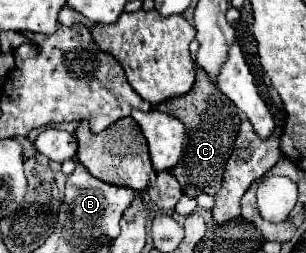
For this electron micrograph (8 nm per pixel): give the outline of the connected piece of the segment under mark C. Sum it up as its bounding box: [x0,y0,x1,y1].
[157,66,241,198]

